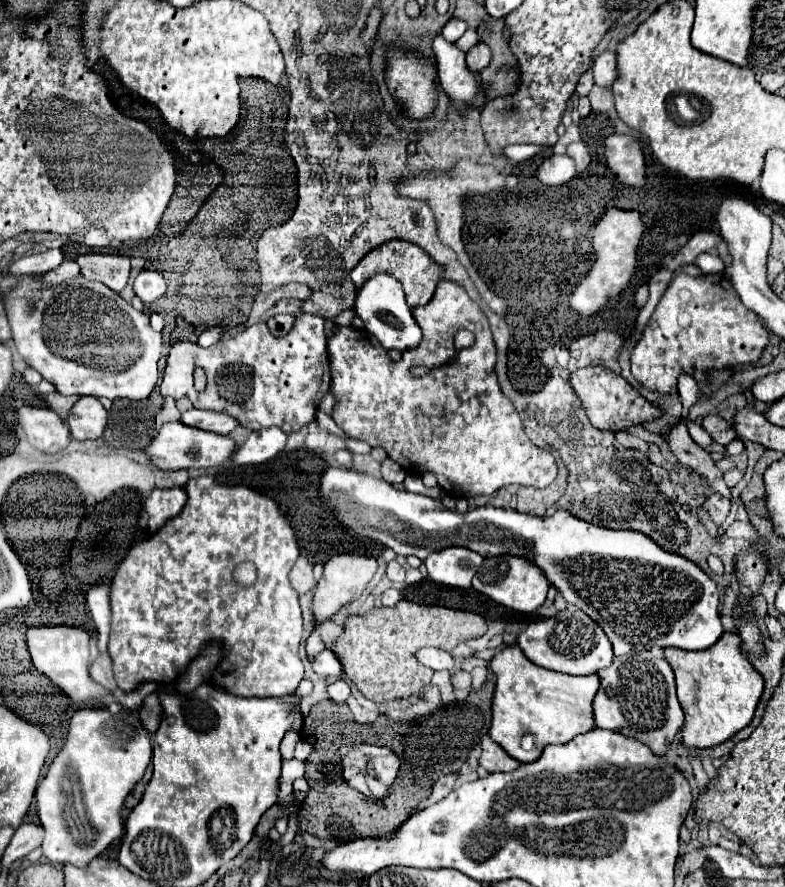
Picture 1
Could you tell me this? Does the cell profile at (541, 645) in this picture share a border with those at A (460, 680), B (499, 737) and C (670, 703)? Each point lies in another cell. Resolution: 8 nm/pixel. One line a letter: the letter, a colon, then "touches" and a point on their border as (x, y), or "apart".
A: apart
B: touches (550, 669)
C: touches (607, 666)

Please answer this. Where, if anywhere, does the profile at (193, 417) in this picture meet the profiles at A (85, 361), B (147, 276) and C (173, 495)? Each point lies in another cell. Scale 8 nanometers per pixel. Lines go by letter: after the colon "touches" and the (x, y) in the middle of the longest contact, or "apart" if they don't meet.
A: apart
B: apart
C: apart

